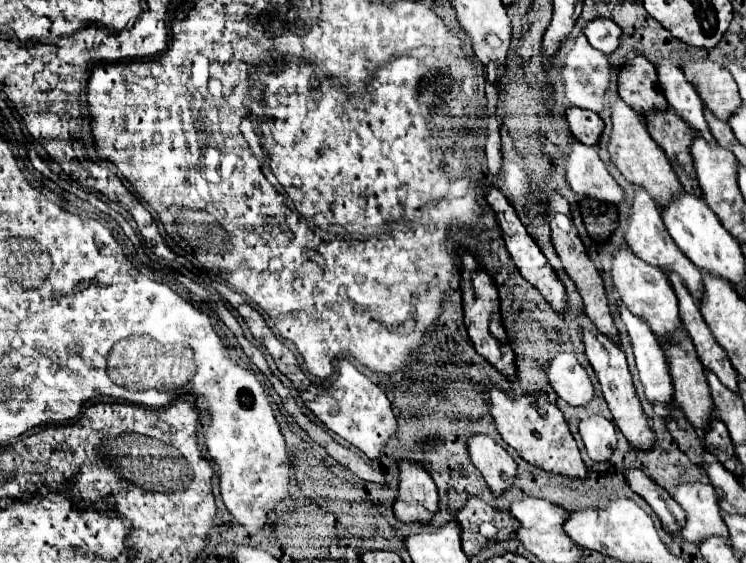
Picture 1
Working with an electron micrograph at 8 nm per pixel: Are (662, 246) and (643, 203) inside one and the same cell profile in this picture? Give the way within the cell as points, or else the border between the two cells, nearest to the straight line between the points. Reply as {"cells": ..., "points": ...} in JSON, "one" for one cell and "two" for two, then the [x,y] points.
{"cells":"one","points":[[659,243]]}

